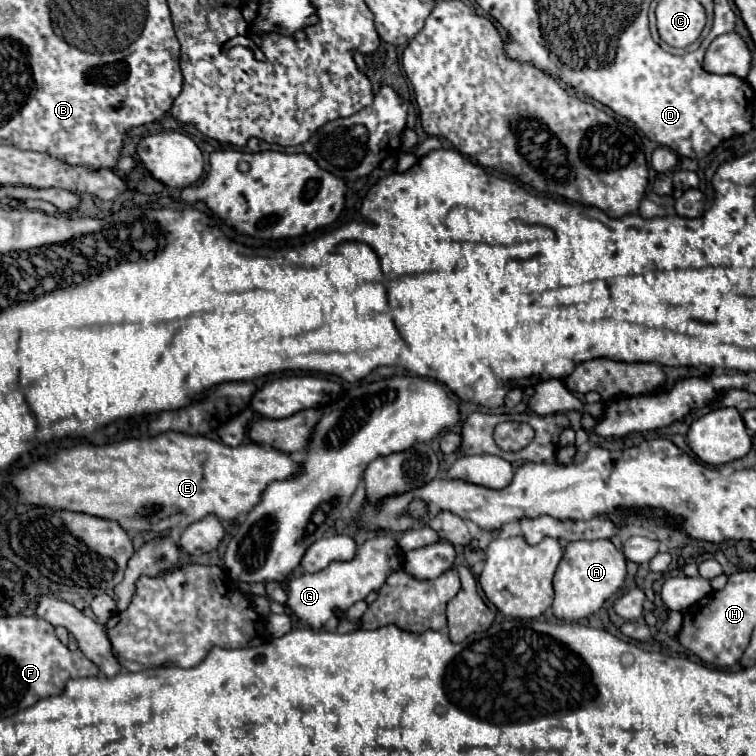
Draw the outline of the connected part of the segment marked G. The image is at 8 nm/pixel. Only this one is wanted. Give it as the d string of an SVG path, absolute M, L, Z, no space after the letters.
M375 536L357 548L357 554L349 562L331 562L325 570L315 574L301 574L289 582L289 600L287 606L299 616L301 622L333 632L339 624L333 610L347 610L355 602L367 598L371 592L377 592L385 584L387 576L402 567L401 550L393 536Z

